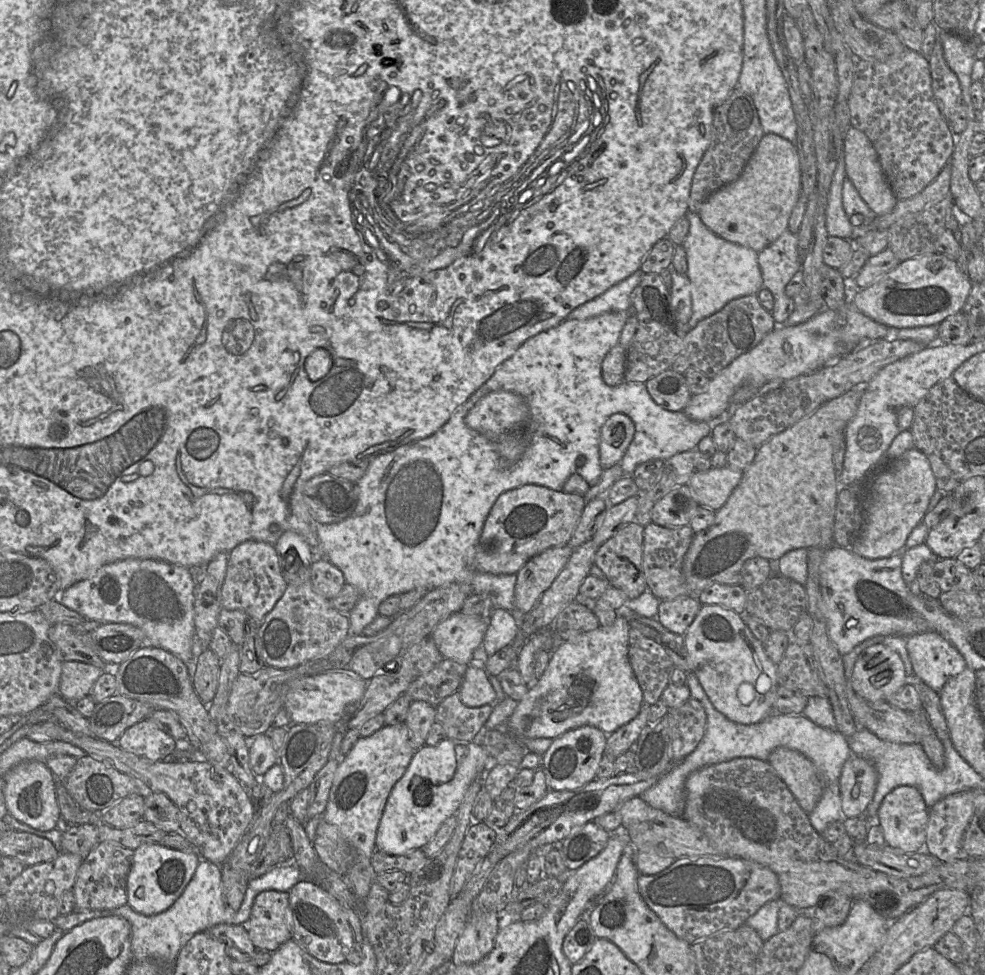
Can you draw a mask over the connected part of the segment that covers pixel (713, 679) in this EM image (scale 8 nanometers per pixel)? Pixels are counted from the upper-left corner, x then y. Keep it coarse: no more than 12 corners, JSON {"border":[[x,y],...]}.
{"border":[[702,605],[691,670],[735,723],[773,713],[777,665],[742,616]]}

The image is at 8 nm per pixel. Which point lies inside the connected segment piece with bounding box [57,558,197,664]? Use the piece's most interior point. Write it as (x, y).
(157, 597)

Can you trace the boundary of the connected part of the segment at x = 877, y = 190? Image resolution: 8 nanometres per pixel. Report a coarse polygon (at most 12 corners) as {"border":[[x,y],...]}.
{"border":[[864,132],[844,139],[846,177],[868,207],[893,210],[893,194]]}

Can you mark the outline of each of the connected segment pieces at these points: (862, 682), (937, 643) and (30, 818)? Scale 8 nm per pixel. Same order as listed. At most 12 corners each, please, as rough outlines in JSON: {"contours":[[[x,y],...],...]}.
{"contours":[[[874,644],[857,657],[851,682],[869,703],[906,684],[894,650]],[[939,633],[909,636],[914,675],[936,692],[966,668]],[[46,762],[3,779],[6,808],[40,831],[63,826]]]}

